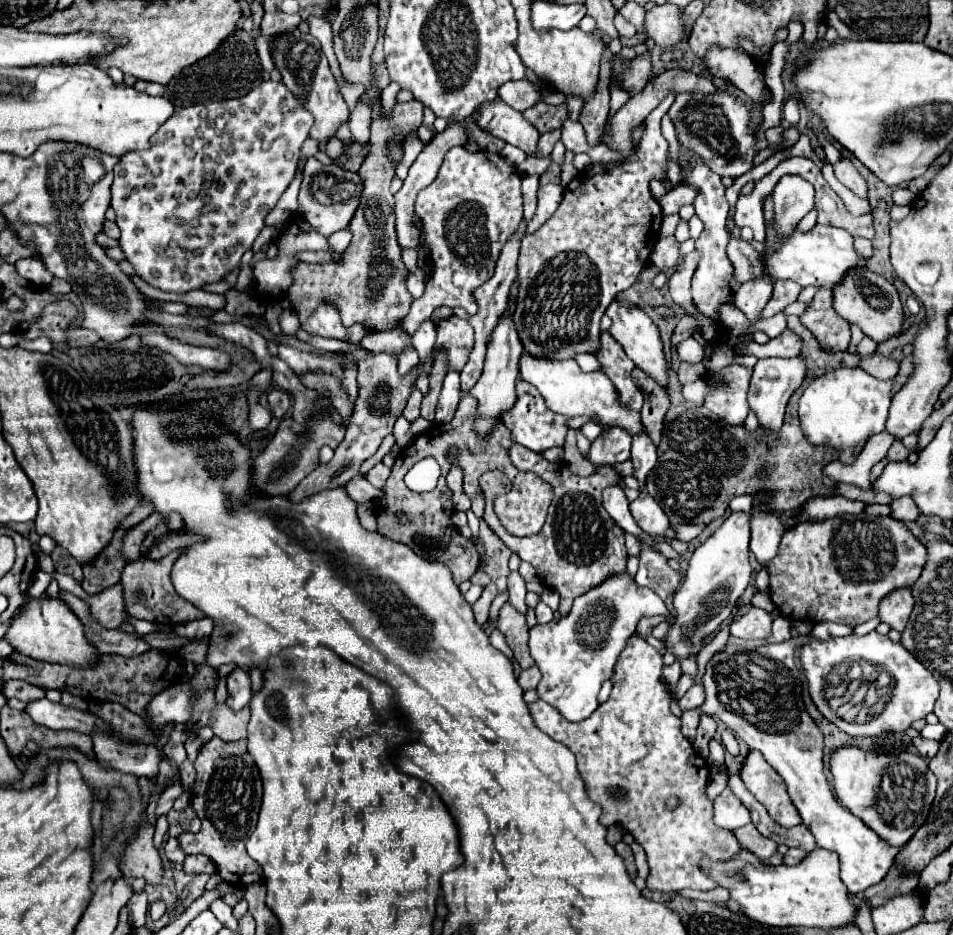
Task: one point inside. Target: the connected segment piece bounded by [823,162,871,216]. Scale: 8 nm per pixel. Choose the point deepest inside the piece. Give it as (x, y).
(856, 206)

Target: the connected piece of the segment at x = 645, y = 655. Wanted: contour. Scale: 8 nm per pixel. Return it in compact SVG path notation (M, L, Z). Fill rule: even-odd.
M633 634L627 640L625 650L619 654L613 676L611 676L611 694L605 704L601 704L587 720L583 722L567 722L555 708L547 702L537 700L529 704L533 722L539 730L543 730L555 742L565 744L577 756L579 774L585 780L589 798L603 808L601 824L611 826L617 824L625 828L647 852L647 860L651 866L651 874L647 878L647 888L661 892L675 892L683 888L697 890L713 890L719 884L701 870L701 860L711 858L715 862L727 862L741 852L739 842L735 840L731 830L719 828L713 822L713 802L705 796L705 786L709 780L709 766L699 756L699 752L691 746L691 742L681 734L681 720L671 712L671 694L667 684L661 680L663 660L661 654L649 646L643 638ZM669 796L677 796L681 806L677 810L667 810L665 800Z

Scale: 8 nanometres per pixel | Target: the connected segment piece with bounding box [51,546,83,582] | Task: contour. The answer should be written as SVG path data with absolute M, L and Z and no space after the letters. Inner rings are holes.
M55 546L55 550L53 550L51 558L53 558L53 564L55 564L55 570L57 570L57 572L69 574L69 576L73 576L77 582L81 582L81 580L83 580L81 564L79 564L79 562L75 562L75 558L71 558L71 556L67 554L67 550L63 550L61 546Z

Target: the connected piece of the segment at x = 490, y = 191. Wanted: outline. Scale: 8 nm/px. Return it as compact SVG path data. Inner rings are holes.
M457 146L443 160L443 166L435 182L417 194L415 214L423 222L425 244L427 244L429 262L431 262L431 276L427 280L423 296L413 300L409 314L403 318L403 330L407 330L409 334L415 334L417 326L423 320L427 320L431 312L439 306L449 306L449 308L463 306L469 312L469 316L473 316L479 310L473 292L491 278L491 274L495 272L495 264L499 258L499 250L503 248L503 242L507 242L507 238L515 232L515 226L519 226L523 218L521 176L499 154L491 154L485 150L473 154Z

